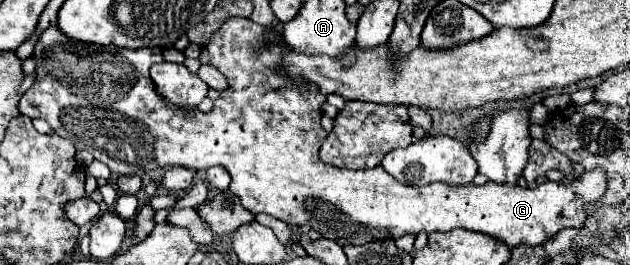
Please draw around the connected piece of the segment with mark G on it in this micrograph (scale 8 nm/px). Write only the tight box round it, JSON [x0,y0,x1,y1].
[19,18,607,248]

